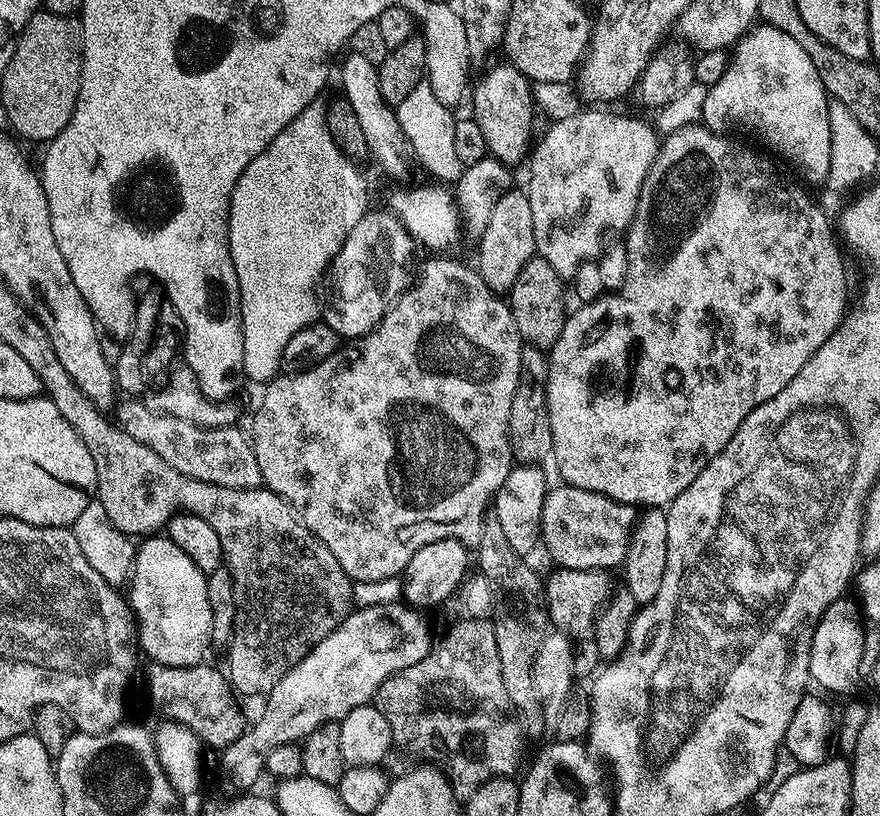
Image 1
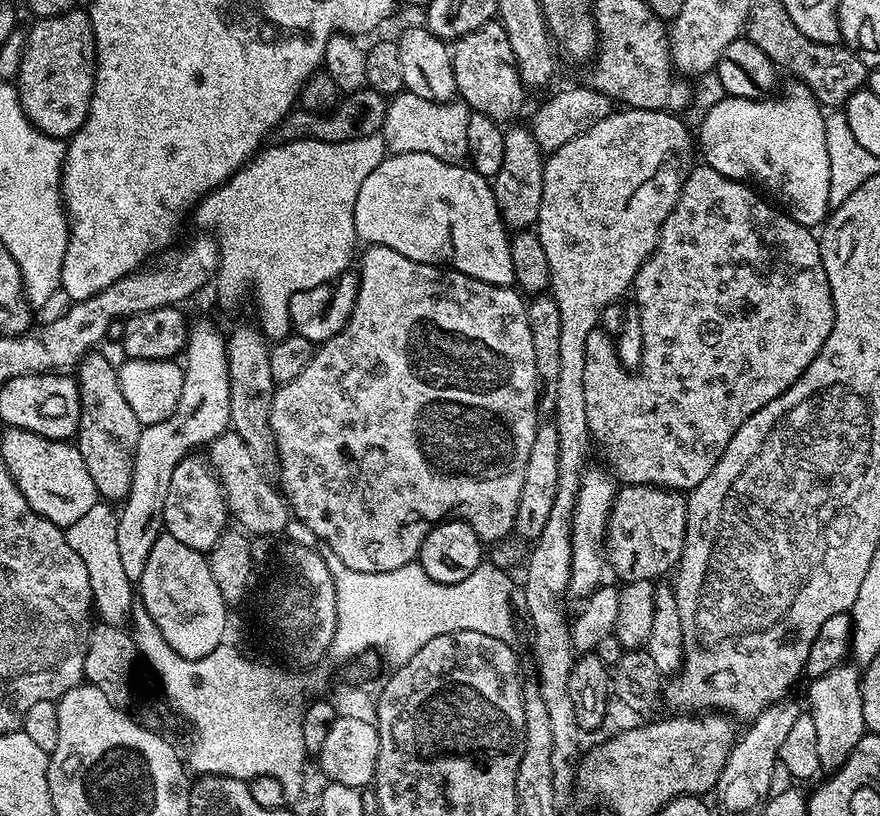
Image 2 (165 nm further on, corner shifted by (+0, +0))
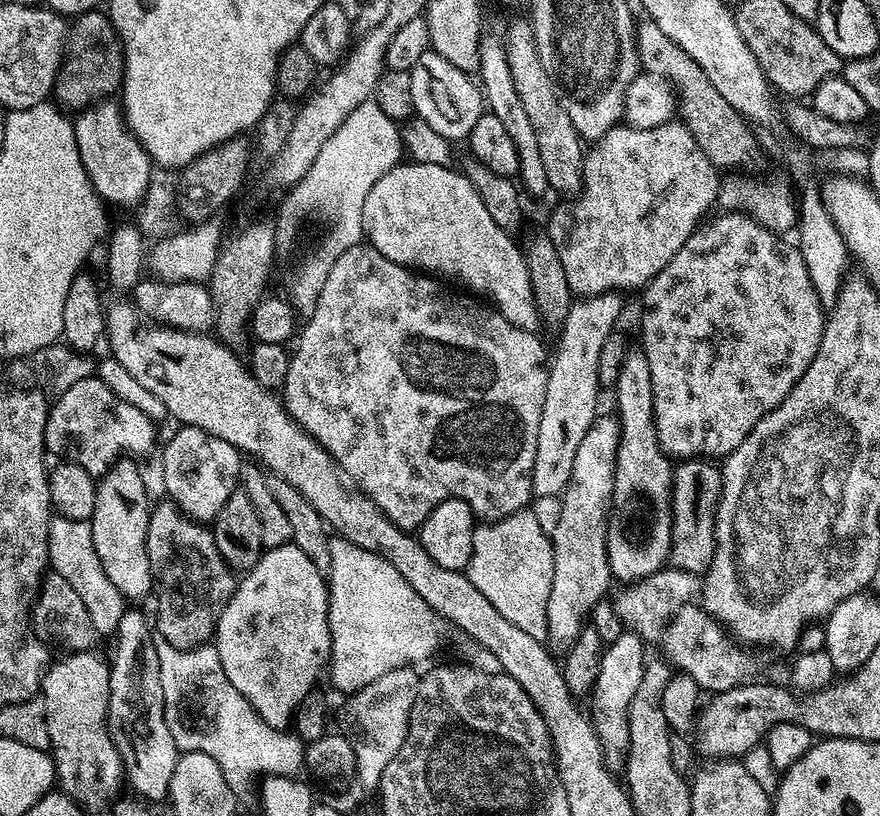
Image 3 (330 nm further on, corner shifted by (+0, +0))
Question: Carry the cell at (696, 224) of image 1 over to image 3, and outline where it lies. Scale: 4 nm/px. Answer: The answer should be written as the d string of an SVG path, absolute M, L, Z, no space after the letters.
M725 211L720 215L724 216L713 215L707 223L697 227L679 254L672 258L655 278L648 281L642 292L644 295L642 349L652 366L654 386L652 409L655 412L656 433L660 439L660 449L672 458L723 458L730 455L744 441L746 434L754 430L756 423L765 414L777 408L790 394L798 378L809 368L810 362L814 362L824 333L826 309L820 304L818 294L814 290L814 282L810 282L810 270L806 270L806 262L802 262L799 247L792 245L791 248L790 245L783 244L780 241L783 239L777 233L762 227L751 216L746 216L742 212Z

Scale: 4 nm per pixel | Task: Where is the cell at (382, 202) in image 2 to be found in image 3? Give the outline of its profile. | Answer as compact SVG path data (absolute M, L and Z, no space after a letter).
M401 162L382 174L382 178L374 182L370 194L366 194L366 202L362 206L362 226L367 243L378 250L378 254L390 258L390 262L398 262L413 270L423 270L448 282L457 280L458 283L465 284L469 293L487 301L502 314L502 318L506 318L506 322L527 332L536 332L541 327L540 314L535 308L521 245L516 245L512 241L515 239L504 232L502 226L494 222L494 218L490 218L490 210L486 210L482 198L478 198L478 190L474 190L463 171L456 169L455 172L454 169L452 166Z

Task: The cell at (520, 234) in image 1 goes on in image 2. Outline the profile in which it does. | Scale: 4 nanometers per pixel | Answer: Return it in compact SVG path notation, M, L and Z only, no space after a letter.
M508 126L504 128L504 157L502 158L502 170L498 170L498 174L491 181L492 193L496 199L496 205L500 211L500 218L504 221L505 225L512 230L528 230L533 227L540 213L540 203L542 202L542 178L544 177L544 162L545 157L542 155L540 147L537 146L536 140L532 137L531 127L524 126L524 128L512 128L516 126Z

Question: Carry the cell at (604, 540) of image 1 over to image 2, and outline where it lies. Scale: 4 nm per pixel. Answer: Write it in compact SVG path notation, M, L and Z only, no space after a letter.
M630 484L621 487L616 494L616 501L612 503L612 510L606 525L606 560L612 568L621 576L621 581L631 582L633 580L655 581L656 576L662 576L666 572L671 573L680 563L680 555L684 549L684 539L686 538L686 518L688 517L688 501L679 491L667 488L653 488L651 484Z

